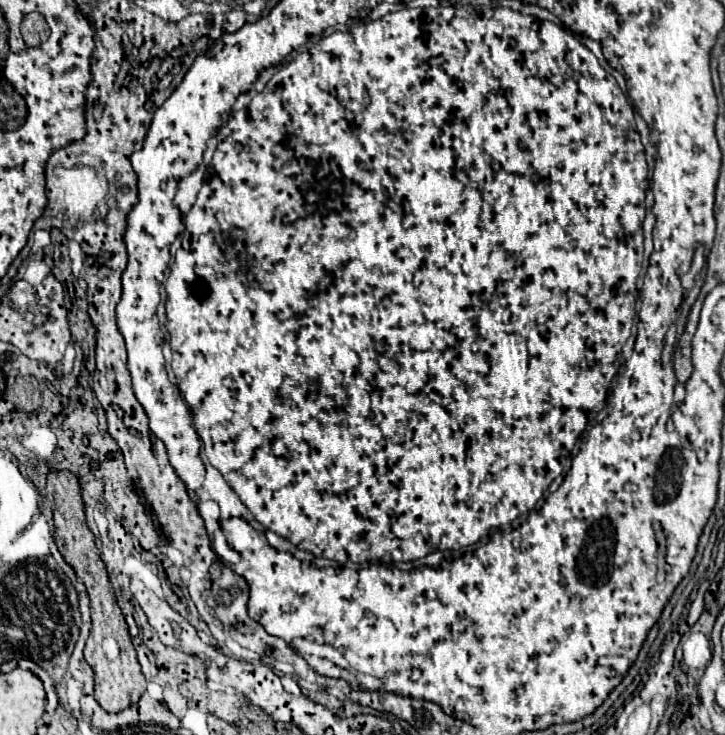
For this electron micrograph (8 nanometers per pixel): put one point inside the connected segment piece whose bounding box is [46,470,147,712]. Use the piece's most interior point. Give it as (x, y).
(119, 682)

